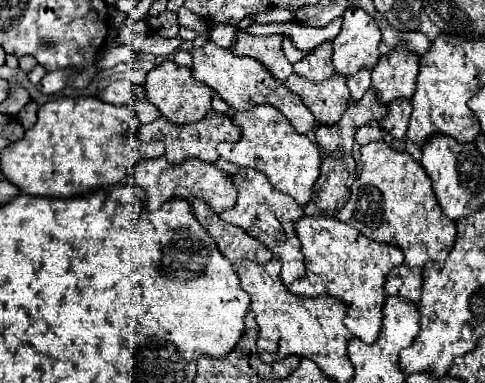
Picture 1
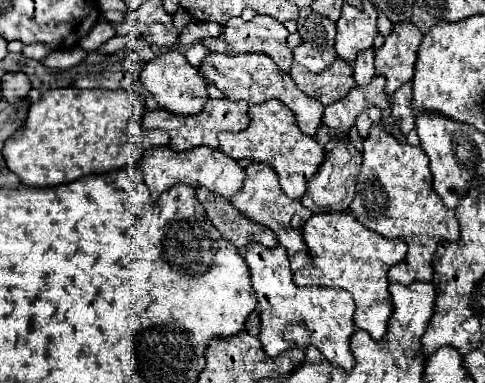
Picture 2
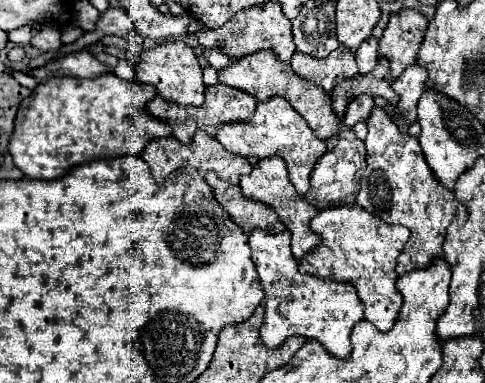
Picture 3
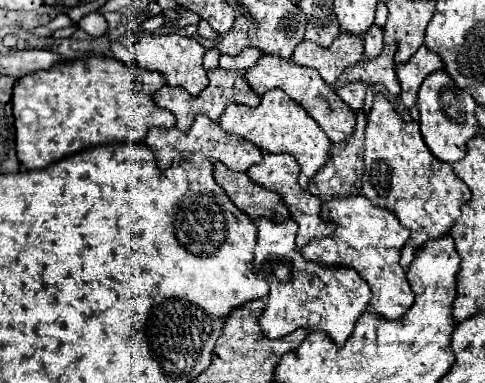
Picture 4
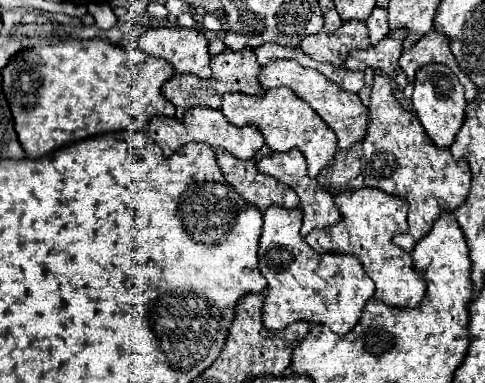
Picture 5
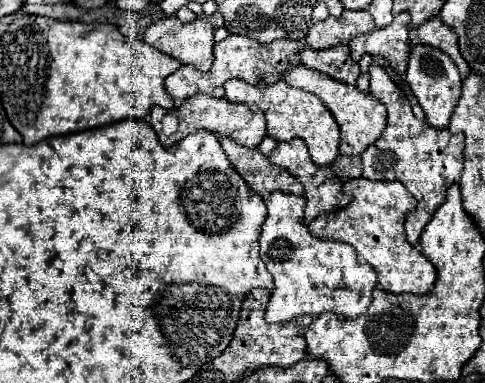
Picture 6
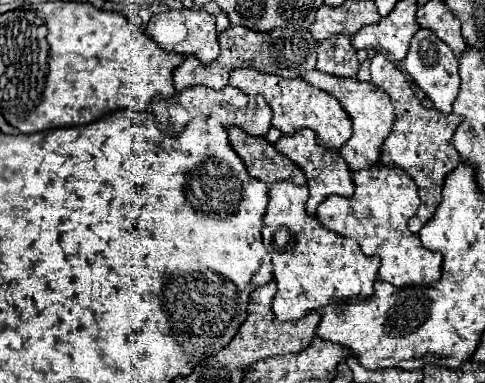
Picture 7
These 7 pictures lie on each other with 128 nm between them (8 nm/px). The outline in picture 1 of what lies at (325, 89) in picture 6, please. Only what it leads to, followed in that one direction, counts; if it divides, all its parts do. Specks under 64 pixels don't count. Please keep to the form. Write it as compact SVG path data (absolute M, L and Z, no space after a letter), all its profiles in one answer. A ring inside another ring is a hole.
M212 40L200 48L192 48L190 54L192 54L192 76L210 86L230 108L246 110L258 104L270 104L276 110L280 110L300 134L308 134L316 126L312 112L308 112L302 100L298 100L296 94L288 92L288 88L282 82L274 80L258 60L252 60L248 56L236 56L232 54L232 50L220 48Z

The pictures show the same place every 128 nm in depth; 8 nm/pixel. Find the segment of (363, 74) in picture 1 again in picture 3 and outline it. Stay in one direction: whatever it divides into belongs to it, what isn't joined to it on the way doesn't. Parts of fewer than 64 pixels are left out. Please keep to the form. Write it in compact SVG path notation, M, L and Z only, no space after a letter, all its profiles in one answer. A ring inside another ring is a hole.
M370 36L368 40L364 40L364 44L360 44L360 48L356 50L356 62L360 68L360 74L368 74L372 72L372 68L376 66L378 60L378 40L374 36Z

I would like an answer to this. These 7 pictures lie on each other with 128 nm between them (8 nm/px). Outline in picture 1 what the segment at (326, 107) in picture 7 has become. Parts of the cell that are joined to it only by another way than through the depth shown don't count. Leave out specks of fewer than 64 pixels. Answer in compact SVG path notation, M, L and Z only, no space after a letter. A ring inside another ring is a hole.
M260 104L246 112L234 112L232 120L234 120L234 124L240 126L242 138L236 144L218 144L220 158L266 174L274 188L292 196L304 208L310 202L312 186L320 176L318 146L314 142L310 142L308 136L298 134L292 128L292 124L270 104Z

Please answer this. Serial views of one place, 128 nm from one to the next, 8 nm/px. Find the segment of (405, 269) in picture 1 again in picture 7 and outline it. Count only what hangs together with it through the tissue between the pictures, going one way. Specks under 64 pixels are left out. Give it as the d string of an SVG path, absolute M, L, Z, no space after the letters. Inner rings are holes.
M376 54L370 62L372 62L370 64L372 84L388 92L392 106L394 106L394 114L396 114L392 132L388 134L388 138L382 144L378 164L380 166L398 166L416 182L422 204L418 208L418 214L410 218L408 230L412 230L412 234L418 234L418 230L434 216L440 204L440 192L442 192L444 178L460 164L460 154L456 152L452 144L452 136L456 132L456 124L460 124L460 116L456 114L446 116L438 110L426 110L424 106L420 106L418 98L410 90L406 76L392 62L388 62L382 54Z

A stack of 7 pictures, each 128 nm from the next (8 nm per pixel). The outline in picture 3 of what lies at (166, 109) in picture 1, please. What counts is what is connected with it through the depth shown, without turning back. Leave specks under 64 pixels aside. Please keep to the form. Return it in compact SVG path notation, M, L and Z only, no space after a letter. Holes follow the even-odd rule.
M166 42L154 48L148 48L140 56L140 64L136 66L136 80L140 84L150 84L156 88L156 92L174 104L180 106L202 106L204 104L204 82L202 82L202 68L198 64L198 58L190 46L184 42Z

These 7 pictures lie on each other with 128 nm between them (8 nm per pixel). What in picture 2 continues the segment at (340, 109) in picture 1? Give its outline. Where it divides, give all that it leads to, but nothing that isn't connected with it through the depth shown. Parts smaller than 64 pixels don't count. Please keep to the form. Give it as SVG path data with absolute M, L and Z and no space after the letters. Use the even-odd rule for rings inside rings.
M336 60L320 74L306 72L302 66L292 64L290 76L302 92L306 92L310 98L316 98L322 106L342 100L354 88L352 68L344 60Z

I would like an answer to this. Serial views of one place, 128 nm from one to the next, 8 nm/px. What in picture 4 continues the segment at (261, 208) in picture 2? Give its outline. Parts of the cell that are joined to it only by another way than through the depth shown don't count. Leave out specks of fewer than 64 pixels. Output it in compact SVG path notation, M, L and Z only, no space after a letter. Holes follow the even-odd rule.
M264 154L264 158L262 158L260 164L256 164L256 166L252 166L252 168L246 170L248 178L254 184L260 184L262 188L268 188L268 190L276 192L284 200L284 206L288 208L290 218L298 224L296 246L302 248L310 240L320 240L324 236L330 236L334 232L334 226L328 224L328 222L324 222L324 220L320 220L320 206L322 206L322 202L316 196L312 196L312 194L308 194L306 190L300 188L300 184L298 184L298 172L300 172L300 168L298 168L296 160L292 156L288 156L288 154Z

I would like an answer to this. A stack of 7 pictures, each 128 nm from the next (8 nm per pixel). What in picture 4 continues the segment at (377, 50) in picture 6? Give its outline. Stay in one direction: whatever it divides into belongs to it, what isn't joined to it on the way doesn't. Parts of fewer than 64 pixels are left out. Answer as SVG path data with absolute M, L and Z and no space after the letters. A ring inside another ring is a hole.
M384 46L382 54L374 60L360 60L358 64L346 68L342 76L332 86L334 90L342 84L350 82L364 82L364 84L382 84L392 96L400 96L400 84L394 72L394 54L396 46Z

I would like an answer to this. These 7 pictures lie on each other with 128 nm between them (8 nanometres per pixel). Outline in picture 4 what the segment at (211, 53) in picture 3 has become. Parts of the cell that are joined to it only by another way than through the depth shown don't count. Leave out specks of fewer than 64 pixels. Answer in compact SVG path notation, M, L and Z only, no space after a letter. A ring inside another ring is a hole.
M244 48L238 56L222 54L220 60L218 60L218 66L224 68L224 70L244 70L244 68L254 66L260 56L262 56L260 50L256 50L256 48Z

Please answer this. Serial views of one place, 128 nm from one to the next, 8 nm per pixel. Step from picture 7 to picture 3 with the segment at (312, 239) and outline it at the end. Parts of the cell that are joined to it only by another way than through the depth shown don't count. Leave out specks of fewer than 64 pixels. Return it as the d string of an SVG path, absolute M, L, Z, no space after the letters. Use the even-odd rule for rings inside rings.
M256 232L250 234L248 246L252 250L252 262L256 264L258 278L266 296L264 324L260 326L260 340L268 348L280 348L290 336L304 336L318 340L332 356L348 358L350 356L350 332L364 316L364 304L356 294L352 284L342 284L334 280L322 280L314 276L304 276L298 272L298 262L290 252L290 234L268 234Z

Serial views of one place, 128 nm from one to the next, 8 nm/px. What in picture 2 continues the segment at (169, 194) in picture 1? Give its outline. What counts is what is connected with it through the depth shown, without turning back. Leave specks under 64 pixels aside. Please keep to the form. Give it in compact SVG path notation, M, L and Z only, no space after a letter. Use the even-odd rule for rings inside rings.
M168 146L150 148L144 152L142 160L138 162L138 168L142 170L144 182L152 194L152 198L158 198L164 190L168 190L176 184L190 184L192 188L204 186L206 190L210 190L214 194L230 198L242 188L242 180L244 180L244 168L240 168L236 160L228 158L220 150L212 150L206 146L198 146L192 150L184 150L184 152L174 152Z

